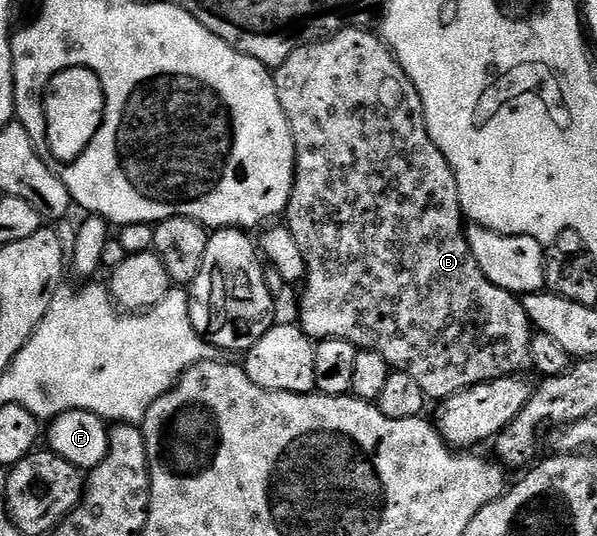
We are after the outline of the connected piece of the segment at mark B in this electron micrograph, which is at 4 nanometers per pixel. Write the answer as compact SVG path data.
M351 28L341 30L339 34L331 34L320 42L298 46L296 52L292 52L292 56L288 56L288 60L284 60L284 64L273 71L276 96L280 96L284 116L294 137L294 187L284 222L289 226L292 236L296 236L296 244L300 244L300 252L304 252L306 265L306 291L298 306L297 321L302 331L312 340L335 338L350 342L359 350L380 352L380 356L388 360L391 371L399 370L412 376L412 380L424 388L427 399L430 400L441 400L497 378L521 375L522 369L531 365L532 337L530 317L528 312L524 312L522 298L492 284L492 280L480 272L480 264L476 264L476 256L472 256L472 248L466 239L467 223L460 204L460 192L456 188L456 176L444 152L436 148L428 132L420 96L404 68L395 60L393 50L377 33L370 33L374 32L366 28Z

